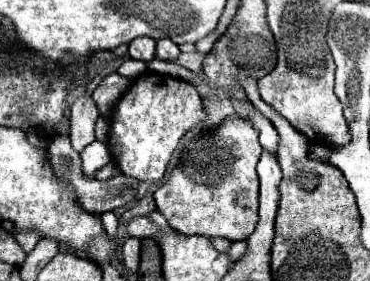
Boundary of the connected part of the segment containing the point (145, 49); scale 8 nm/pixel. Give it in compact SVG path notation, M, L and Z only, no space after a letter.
M138 37L132 43L128 43L128 55L132 59L142 59L142 61L152 61L154 59L154 39L150 37Z

